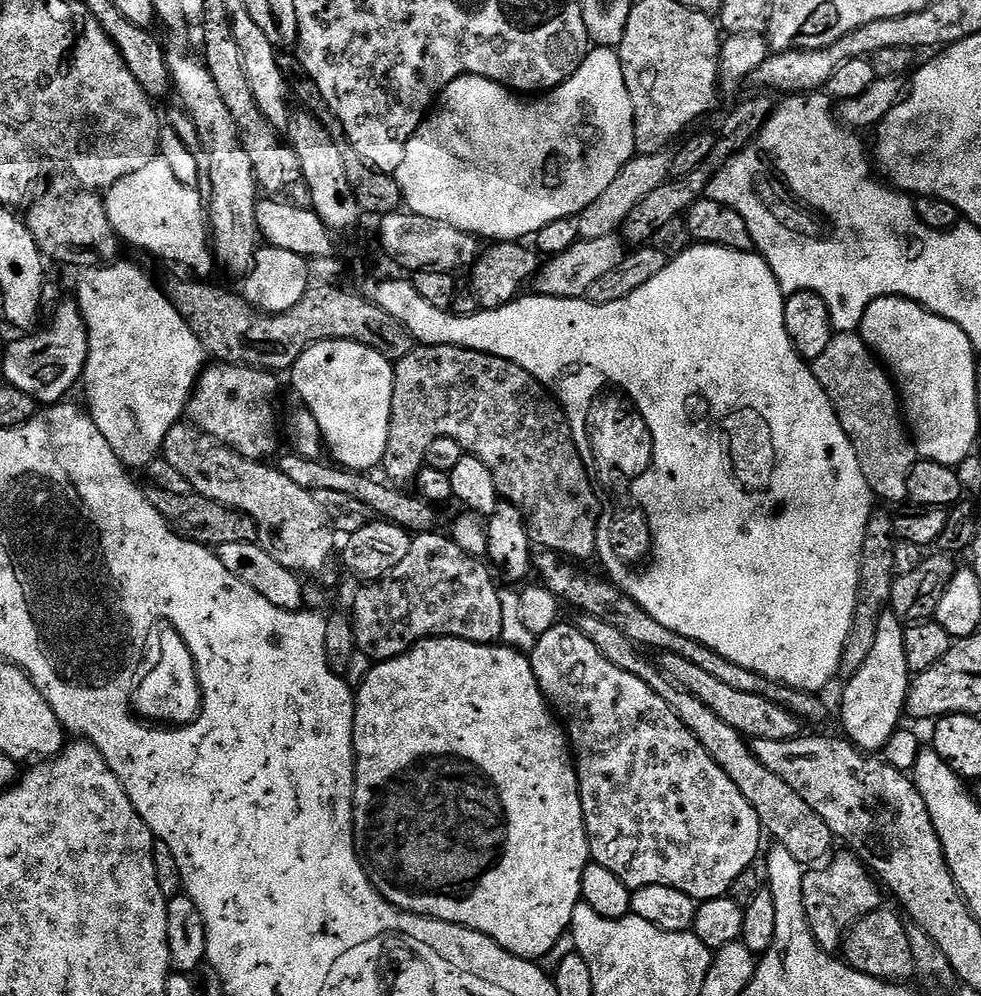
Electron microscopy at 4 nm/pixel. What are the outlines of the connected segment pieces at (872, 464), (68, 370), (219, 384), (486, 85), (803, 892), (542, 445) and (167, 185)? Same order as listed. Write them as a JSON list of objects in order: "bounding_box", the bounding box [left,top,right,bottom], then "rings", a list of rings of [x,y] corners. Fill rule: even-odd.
[{"bounding_box":[810,332,918,505],"rings":[[[836,332],[830,346],[826,346],[826,350],[822,350],[822,354],[818,354],[818,358],[811,361],[810,367],[822,390],[826,390],[838,414],[838,422],[842,430],[846,430],[846,438],[850,438],[858,454],[862,474],[866,474],[866,482],[872,487],[875,499],[889,500],[892,504],[903,502],[900,504],[903,505],[908,500],[910,470],[916,465],[918,457],[902,415],[902,401],[888,369],[880,363],[876,353],[868,349],[868,343],[856,332]]]},{"bounding_box":[4,307,88,406],"rings":[[[57,307],[51,317],[52,325],[45,332],[28,334],[25,340],[16,340],[4,352],[4,377],[18,390],[26,390],[41,405],[52,406],[72,387],[81,383],[87,364],[88,327],[79,308]]]},{"bounding_box":[187,363,280,461],"rings":[[[209,363],[196,380],[196,387],[192,389],[187,415],[191,423],[204,431],[206,435],[213,436],[219,444],[225,444],[251,460],[267,461],[272,458],[268,456],[277,455],[276,447],[280,444],[280,436],[276,433],[276,408],[272,405],[276,400],[276,391],[280,388],[276,380],[279,379],[263,368],[246,368],[243,364]]]},{"bounding_box":[394,47,637,242],"rings":[[[593,47],[578,66],[578,70],[574,70],[571,78],[535,98],[525,98],[513,92],[511,88],[505,88],[503,84],[481,76],[460,76],[444,87],[424,123],[418,126],[416,133],[406,142],[402,162],[394,173],[396,181],[400,184],[400,195],[407,211],[414,215],[449,223],[460,231],[488,242],[505,240],[520,242],[525,238],[535,237],[536,232],[542,230],[542,226],[546,226],[546,222],[558,222],[558,218],[567,216],[579,217],[580,212],[586,210],[586,206],[590,206],[590,202],[594,202],[594,198],[598,198],[598,194],[602,194],[602,190],[606,190],[606,186],[610,186],[610,182],[614,182],[614,178],[618,178],[620,171],[633,156],[637,155],[634,134],[635,113],[634,106],[630,102],[630,90],[626,90],[626,78],[622,78],[620,53],[615,48]]]},{"bounding_box":[800,851,882,953],"rings":[[[844,851],[841,856],[833,855],[823,866],[805,871],[800,882],[800,904],[806,910],[808,929],[814,934],[816,944],[830,953],[835,953],[843,945],[852,927],[862,917],[869,916],[882,906],[882,888],[873,873],[859,855]]]},{"bounding_box":[382,346,602,561],"rings":[[[416,346],[406,358],[395,361],[394,364],[394,398],[392,399],[392,413],[390,414],[390,430],[386,438],[386,454],[382,461],[382,472],[389,481],[400,482],[396,480],[415,481],[416,475],[419,474],[424,458],[426,446],[434,442],[434,438],[454,438],[467,455],[474,456],[482,461],[490,469],[494,478],[495,488],[500,496],[509,503],[515,505],[523,514],[525,524],[528,530],[528,537],[531,538],[533,545],[547,551],[559,552],[559,554],[580,561],[588,560],[597,555],[598,545],[602,540],[602,523],[600,521],[600,498],[597,495],[595,486],[588,477],[586,466],[573,442],[573,434],[569,428],[568,416],[560,407],[555,399],[550,398],[550,393],[543,384],[533,378],[522,366],[510,362],[506,358],[498,358],[490,354],[482,354],[474,350],[466,350],[458,346]]]},{"bounding_box":[103,154,214,278],"rings":[[[159,154],[146,166],[126,174],[103,197],[112,231],[121,241],[133,244],[144,252],[153,252],[164,260],[185,264],[189,273],[204,278],[214,268],[214,253],[206,221],[206,204],[201,193],[191,184],[178,182],[166,158]]]}]

